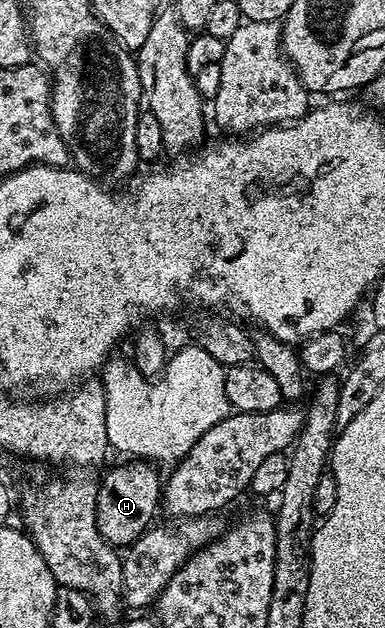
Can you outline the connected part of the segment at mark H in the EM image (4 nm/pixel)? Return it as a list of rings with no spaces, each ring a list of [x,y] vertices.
[[[132,459],[129,465],[116,465],[101,481],[96,490],[96,522],[107,545],[129,547],[156,520],[156,509],[162,505],[162,477],[155,473],[147,460]]]

